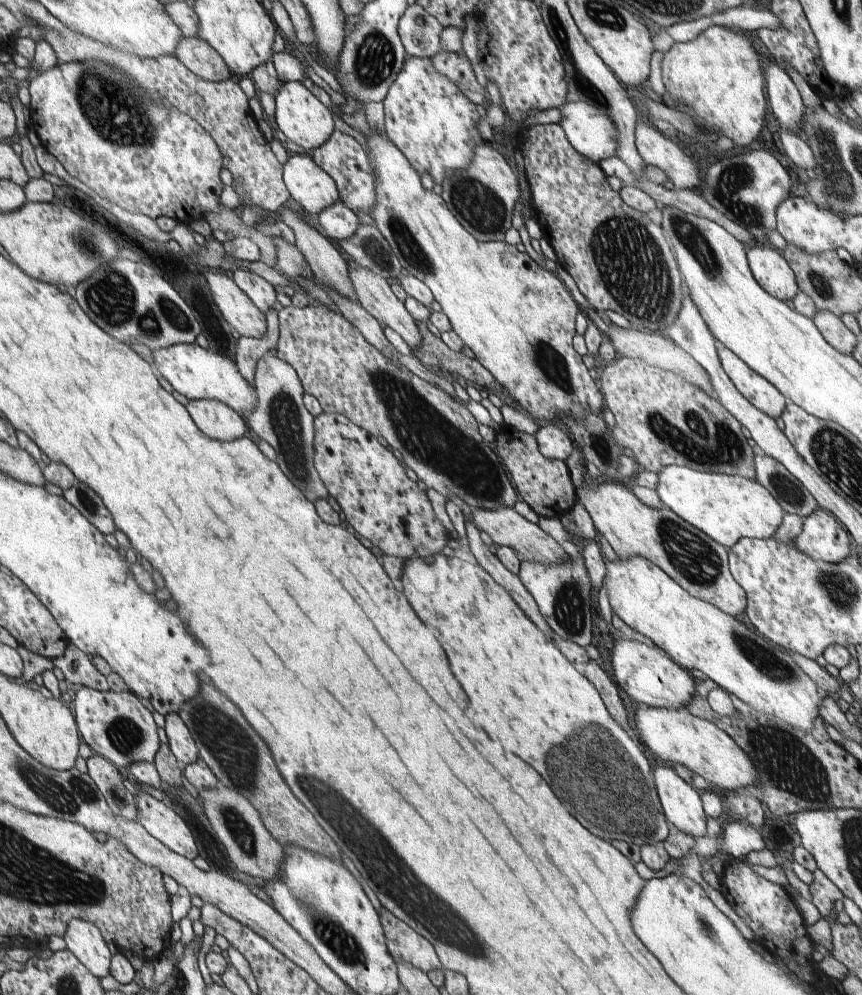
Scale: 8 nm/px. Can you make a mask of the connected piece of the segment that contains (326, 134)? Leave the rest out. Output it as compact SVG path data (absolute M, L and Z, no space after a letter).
M286 81L281 84L275 96L275 118L279 130L290 142L302 146L304 150L321 147L335 131L331 110L316 98L303 81Z

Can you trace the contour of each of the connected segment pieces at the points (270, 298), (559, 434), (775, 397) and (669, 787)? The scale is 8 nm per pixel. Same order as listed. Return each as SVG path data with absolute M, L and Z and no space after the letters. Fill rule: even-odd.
M242 269L232 270L232 276L263 313L273 308L277 292L270 282L254 272Z
M541 424L535 432L538 448L547 459L564 462L572 454L573 444L568 432L554 424Z
M720 343L717 345L717 355L728 378L750 404L774 420L782 416L787 408L787 399L783 393Z
M664 766L654 770L658 794L662 808L669 821L680 830L694 838L706 836L706 816L702 810L700 794L688 786L675 770Z

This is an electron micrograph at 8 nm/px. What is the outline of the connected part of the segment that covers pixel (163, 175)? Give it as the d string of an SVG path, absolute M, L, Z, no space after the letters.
M96 58L86 59L82 62L57 63L51 69L40 71L40 74L30 82L28 88L31 94L28 107L30 118L39 136L40 145L43 145L56 160L60 161L60 164L64 166L70 176L78 178L82 184L92 188L100 198L106 198L106 200L118 204L118 206L122 207L122 210L128 210L132 214L140 213L153 219L170 217L177 223L187 223L192 226L204 220L203 215L206 212L218 212L221 210L220 196L223 195L224 190L222 180L220 179L220 172L222 172L222 168L225 168L225 166L223 165L223 156L221 149L218 148L217 141L193 117L180 112L176 107L171 107L166 103L159 103L158 100L154 100L152 96L145 93L132 79L129 80L129 76L123 73L122 69L110 63L96 60Z

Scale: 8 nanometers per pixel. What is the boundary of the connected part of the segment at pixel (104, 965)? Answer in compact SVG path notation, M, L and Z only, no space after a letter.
M82 919L70 920L63 938L67 948L94 973L94 976L101 979L111 974L108 972L108 968L112 968L110 950L97 924Z

